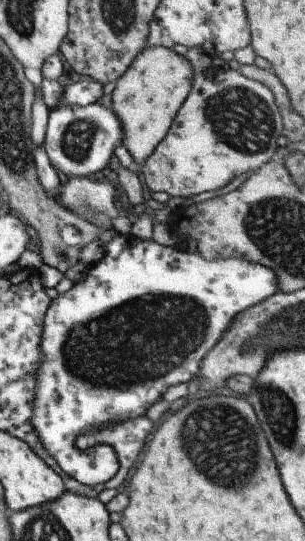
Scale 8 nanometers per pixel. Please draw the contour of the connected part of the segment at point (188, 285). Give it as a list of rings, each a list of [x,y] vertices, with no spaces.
[[[111,234],[106,237],[107,254],[105,258],[89,270],[87,276],[79,284],[72,286],[66,293],[59,294],[52,302],[44,322],[44,340],[42,351],[44,361],[37,373],[38,385],[36,388],[36,401],[34,404],[33,424],[40,434],[45,448],[53,455],[62,469],[79,482],[94,487],[111,480],[118,471],[119,458],[116,450],[107,444],[99,443],[88,449],[80,449],[76,446],[76,438],[87,431],[100,429],[103,425],[108,425],[111,421],[134,419],[145,416],[145,412],[151,404],[159,400],[163,392],[167,392],[169,386],[173,384],[185,384],[200,368],[202,358],[212,349],[212,346],[219,340],[219,337],[229,328],[233,316],[239,310],[245,310],[253,304],[263,302],[267,296],[275,294],[275,276],[269,268],[263,268],[261,264],[247,262],[243,258],[225,258],[225,260],[212,259],[209,262],[199,254],[189,254],[189,252],[177,252],[173,248],[163,248],[151,239],[142,241],[131,234],[120,235]]]

